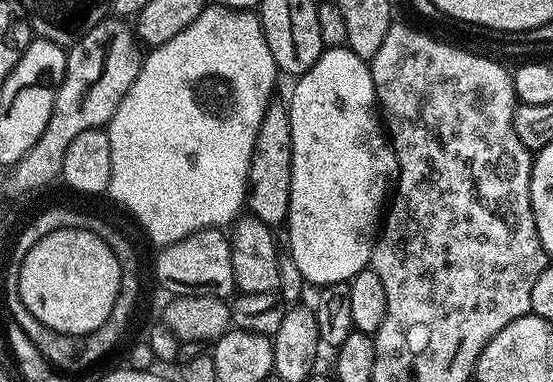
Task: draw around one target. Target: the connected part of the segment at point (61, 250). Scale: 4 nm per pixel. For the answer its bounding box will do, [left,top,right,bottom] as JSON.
[18,229,121,339]

